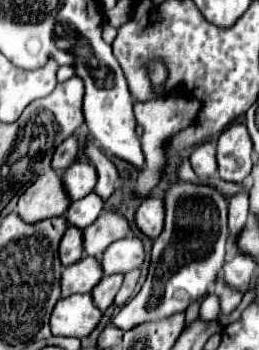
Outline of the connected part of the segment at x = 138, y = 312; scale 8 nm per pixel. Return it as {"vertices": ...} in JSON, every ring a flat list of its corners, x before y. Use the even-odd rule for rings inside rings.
{"vertices":[[180,180,174,186,170,186,170,190,164,196,164,204,166,204,166,224,164,224,164,232,160,234,160,238,156,238,152,246,148,278,142,290,112,318,114,326,118,326,120,330,136,328,136,324,146,324,152,320,166,320,178,312,186,312,190,304,210,294,214,282,222,272,226,242,228,242,228,206,222,194,210,186,198,186]]}

